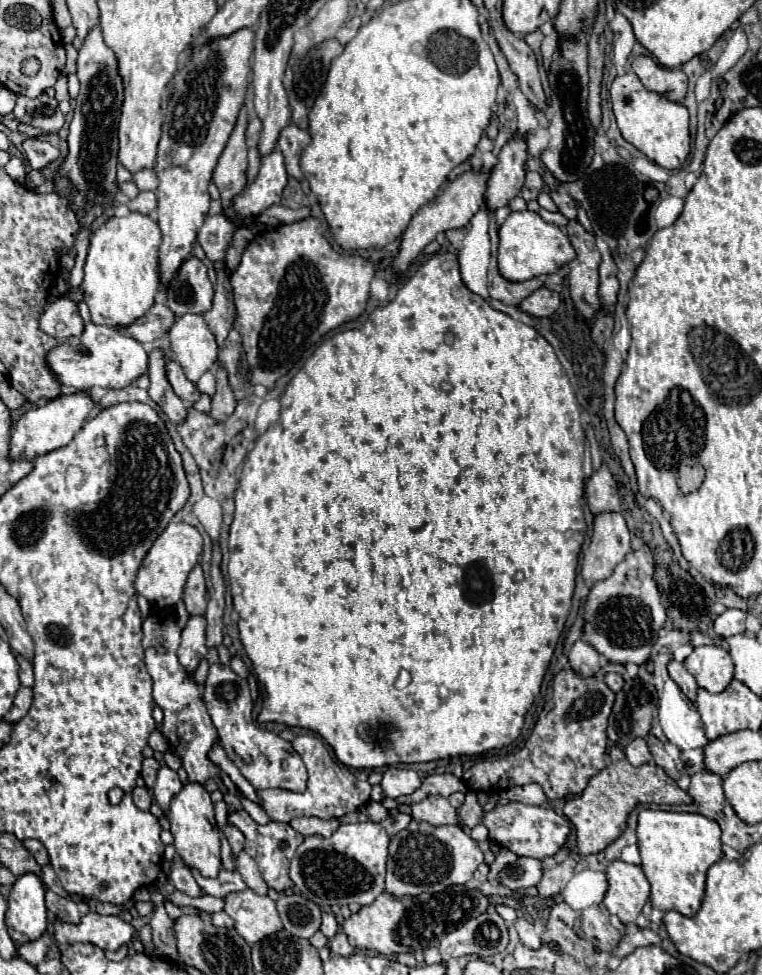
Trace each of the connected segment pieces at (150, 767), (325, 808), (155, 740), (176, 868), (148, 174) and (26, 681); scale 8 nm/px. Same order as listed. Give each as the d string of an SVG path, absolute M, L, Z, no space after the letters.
M144 759L144 765L142 765L142 779L146 781L146 787L148 787L148 789L154 787L158 769L160 769L160 763L158 763L156 759Z
M298 735L292 741L294 751L302 757L306 769L308 769L308 783L306 791L294 793L288 789L258 789L260 805L266 811L266 815L274 821L290 821L294 817L320 817L320 819L332 819L342 817L346 813L356 811L358 807L366 805L370 799L370 783L368 780L360 780L352 770L338 763L327 749L322 739L316 735Z
M156 729L156 731L152 731L152 735L150 735L148 739L148 745L155 751L160 753L165 753L169 750L169 743L165 739L165 737Z
M176 857L176 859L172 861L172 867L170 867L170 875L168 875L168 877L170 877L172 885L174 885L178 891L182 891L182 893L186 893L186 895L190 895L190 897L202 895L196 879L194 879L194 875L192 875L192 869L190 869L180 857Z
M144 169L144 171L138 171L134 175L134 183L138 185L140 191L156 191L158 189L158 177L152 169Z
M16 653L16 661L18 661L18 665L20 665L20 681L22 681L22 685L26 685L26 687L32 687L34 685L34 673L32 673L32 663L26 659L26 657L22 657L20 653Z

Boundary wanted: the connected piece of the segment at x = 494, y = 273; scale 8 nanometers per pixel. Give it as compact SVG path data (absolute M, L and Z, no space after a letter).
M489 212L488 233L491 241L491 261L488 267L488 291L492 299L498 299L506 305L518 305L522 299L526 299L532 291L540 289L544 285L544 277L534 277L530 281L508 281L500 275L496 253L498 253L499 237L495 226L494 213Z

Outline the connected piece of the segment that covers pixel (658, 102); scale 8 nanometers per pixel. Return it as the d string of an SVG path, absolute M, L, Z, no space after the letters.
M634 73L616 77L610 87L610 101L622 137L642 151L648 159L664 169L678 169L686 163L690 153L688 111L680 103L672 103L662 95L646 91Z

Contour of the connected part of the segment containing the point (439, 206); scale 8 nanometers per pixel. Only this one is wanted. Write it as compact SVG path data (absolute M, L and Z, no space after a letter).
M470 169L470 171L462 173L460 177L456 177L452 183L448 183L446 189L444 189L436 199L432 199L430 203L426 203L424 207L420 207L420 211L412 217L408 229L404 231L400 251L398 251L396 259L394 259L394 269L396 269L396 271L406 271L408 263L410 263L430 241L434 241L440 231L466 227L468 221L472 219L472 215L474 215L480 207L484 207L484 193L486 193L486 181L488 181L488 177L490 177L490 173L484 173L484 171L478 171L478 169Z

